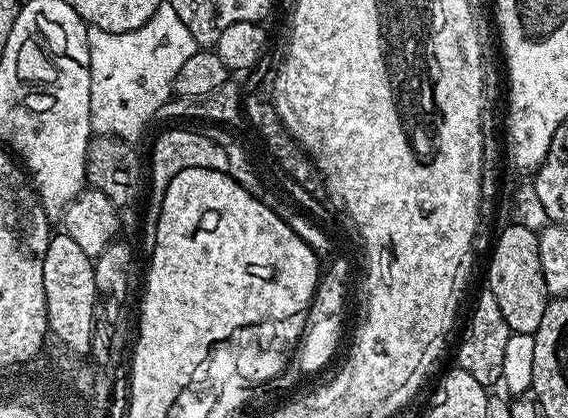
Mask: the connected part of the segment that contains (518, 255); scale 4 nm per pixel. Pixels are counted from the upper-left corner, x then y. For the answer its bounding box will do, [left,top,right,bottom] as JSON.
[487,222,551,336]

